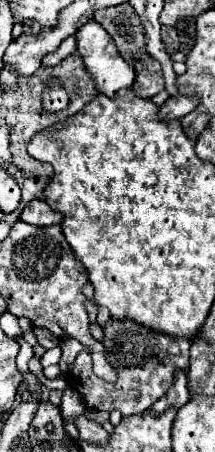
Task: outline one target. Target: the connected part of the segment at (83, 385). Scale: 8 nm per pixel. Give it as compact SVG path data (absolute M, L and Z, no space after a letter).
M109 319L103 327L109 363L119 371L119 381L115 385L105 383L103 379L91 375L91 371L77 371L71 381L75 389L83 395L89 409L97 411L121 411L123 417L139 415L147 411L159 397L163 397L173 385L175 371L189 369L189 339L173 339L169 335L151 331L133 321Z

